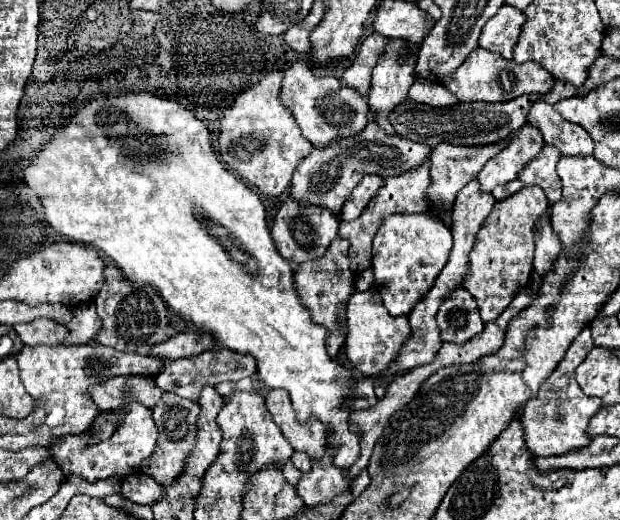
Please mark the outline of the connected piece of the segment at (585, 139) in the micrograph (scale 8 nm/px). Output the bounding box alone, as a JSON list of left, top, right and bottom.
[527,101,593,155]

